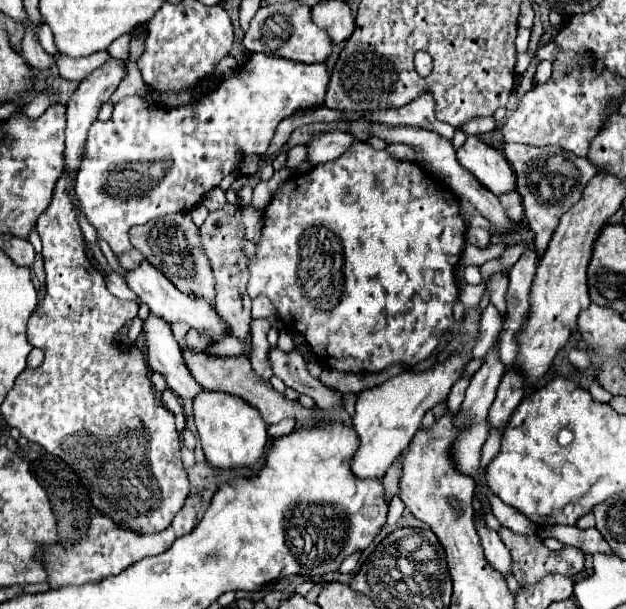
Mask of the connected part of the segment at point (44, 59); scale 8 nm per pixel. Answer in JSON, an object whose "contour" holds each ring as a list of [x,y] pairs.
{"contour":[[[26,30],[26,36],[22,40],[22,54],[28,60],[28,64],[32,64],[38,70],[54,70],[56,68],[56,58],[52,58],[36,40],[36,36],[32,32]]]}

